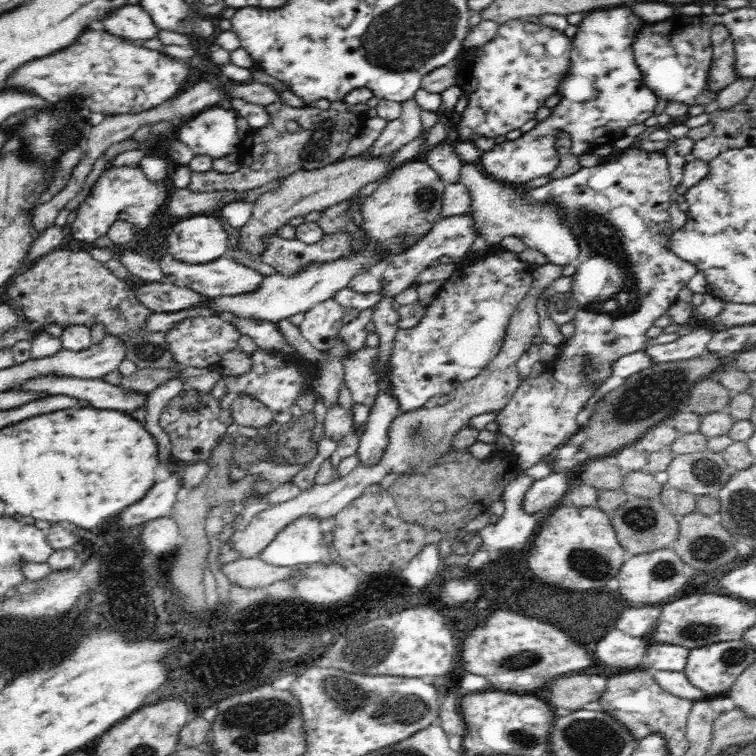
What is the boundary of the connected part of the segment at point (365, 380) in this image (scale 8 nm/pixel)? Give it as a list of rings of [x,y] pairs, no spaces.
[[[377,348],[353,351],[344,359],[345,385],[350,389],[354,402],[367,406],[374,404],[378,394],[378,382],[374,370]]]

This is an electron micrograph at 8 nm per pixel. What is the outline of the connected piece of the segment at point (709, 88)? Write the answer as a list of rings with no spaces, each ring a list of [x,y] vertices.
[[[716,25],[712,29],[710,68],[706,73],[706,84],[704,93],[715,96],[719,91],[734,84],[738,80],[736,73],[735,47],[728,33],[722,25]]]

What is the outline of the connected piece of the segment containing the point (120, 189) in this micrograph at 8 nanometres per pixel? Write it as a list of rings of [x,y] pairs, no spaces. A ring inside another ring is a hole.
[[[112,167],[109,170],[104,170],[104,174],[94,184],[91,195],[86,199],[84,204],[79,206],[75,221],[67,225],[70,235],[84,242],[95,242],[98,236],[107,233],[110,225],[115,220],[128,221],[135,226],[134,228],[146,228],[154,220],[154,214],[158,212],[158,208],[166,202],[168,194],[172,190],[170,188],[171,185],[168,180],[163,180],[156,184],[148,182],[140,167],[121,167],[115,169]]]

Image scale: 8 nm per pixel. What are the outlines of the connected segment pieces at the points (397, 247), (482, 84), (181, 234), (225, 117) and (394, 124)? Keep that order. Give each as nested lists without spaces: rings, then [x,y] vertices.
[[[408,160],[396,166],[388,177],[380,181],[380,187],[363,199],[359,230],[363,230],[366,247],[375,250],[377,256],[385,260],[406,252],[432,230],[438,219],[443,218],[446,185],[426,161]]]
[[[511,20],[499,25],[496,37],[485,46],[473,48],[464,54],[460,70],[459,85],[466,94],[467,107],[460,114],[458,130],[462,140],[470,141],[476,137],[505,135],[534,119],[536,110],[543,106],[544,100],[556,94],[560,83],[568,74],[571,63],[573,38],[568,38],[564,31],[556,30],[544,24],[520,20]]]
[[[215,214],[182,218],[166,239],[165,250],[192,264],[215,261],[228,248],[228,232]]]
[[[214,106],[192,116],[190,124],[180,129],[180,140],[195,155],[211,156],[213,159],[220,158],[240,150],[240,136],[238,135],[238,116],[236,108],[226,109]]]
[[[412,97],[410,100],[401,102],[401,116],[387,122],[378,139],[364,153],[368,155],[390,155],[398,151],[404,144],[412,142],[421,132],[422,107]]]

